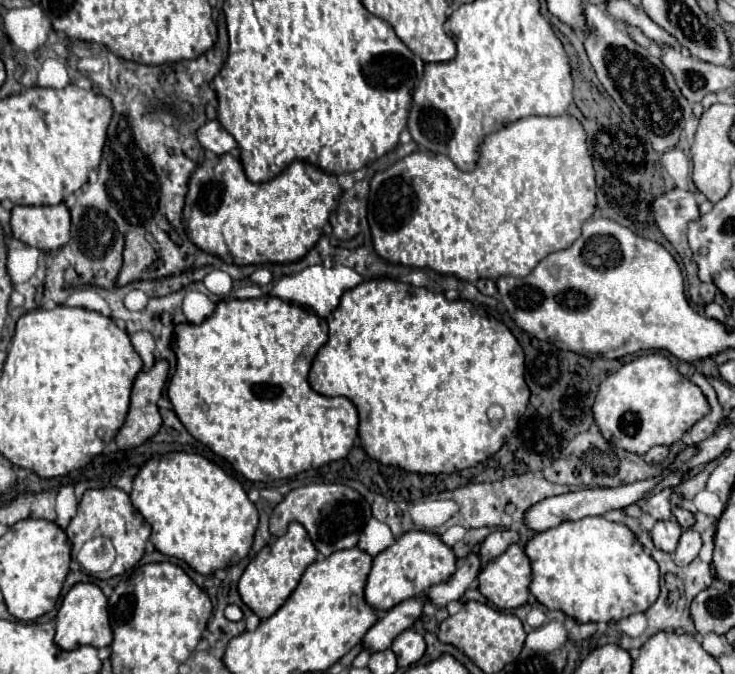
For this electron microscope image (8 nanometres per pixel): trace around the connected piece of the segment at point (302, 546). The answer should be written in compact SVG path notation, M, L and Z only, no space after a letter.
M291 522L287 532L273 542L269 542L257 556L251 560L251 564L245 568L243 576L239 578L239 594L241 600L259 616L259 618L269 618L273 616L281 604L289 598L289 594L295 590L303 570L315 562L317 550L311 544L307 530L299 522Z

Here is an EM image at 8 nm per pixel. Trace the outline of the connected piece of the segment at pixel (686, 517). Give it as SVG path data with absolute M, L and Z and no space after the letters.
M675 506L671 512L673 512L673 518L677 520L677 524L679 524L681 528L685 528L685 530L687 530L687 528L693 524L693 514L691 514L689 510L683 510L683 508Z

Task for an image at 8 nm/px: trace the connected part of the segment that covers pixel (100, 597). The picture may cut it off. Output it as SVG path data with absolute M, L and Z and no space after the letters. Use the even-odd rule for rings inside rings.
M91 582L75 584L65 594L65 598L61 602L61 608L59 608L57 618L55 618L55 628L57 628L55 642L63 650L73 650L73 648L83 646L83 644L89 644L89 646L95 646L95 648L109 646L111 640L113 640L113 632L111 632L111 626L109 626L107 598L101 592L101 588L97 584L91 584ZM105 618L107 618L107 624L105 624Z

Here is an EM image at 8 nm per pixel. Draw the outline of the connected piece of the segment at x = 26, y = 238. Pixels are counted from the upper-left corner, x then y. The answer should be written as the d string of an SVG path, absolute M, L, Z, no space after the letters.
M13 206L11 230L17 240L43 252L57 250L69 242L71 218L67 206Z

